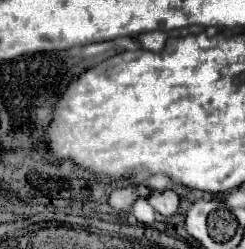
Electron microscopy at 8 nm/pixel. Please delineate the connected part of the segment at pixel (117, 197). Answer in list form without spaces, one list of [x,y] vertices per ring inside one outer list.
[[[120,187],[120,189],[114,189],[108,197],[108,203],[110,207],[114,207],[116,211],[122,211],[122,209],[128,209],[134,199],[136,199],[136,189],[134,187]]]

